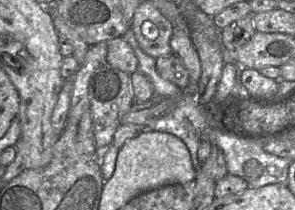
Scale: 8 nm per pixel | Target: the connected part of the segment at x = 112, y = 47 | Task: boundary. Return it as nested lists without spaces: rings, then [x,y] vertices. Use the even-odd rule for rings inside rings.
[[[114,38],[90,46],[100,57],[100,64],[132,74],[138,71],[138,60],[132,47],[122,38]]]

